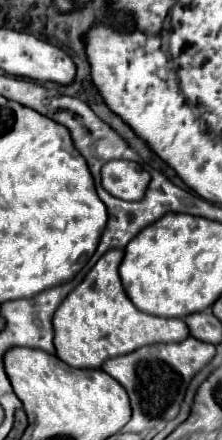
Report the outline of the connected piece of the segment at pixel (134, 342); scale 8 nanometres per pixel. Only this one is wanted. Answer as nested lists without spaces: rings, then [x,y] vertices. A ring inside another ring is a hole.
[[[107,250],[107,254],[99,258],[99,262],[87,272],[83,282],[75,286],[75,290],[71,290],[71,294],[55,312],[55,354],[73,368],[101,368],[105,360],[129,354],[145,344],[181,342],[189,336],[187,324],[183,320],[151,316],[133,306],[121,286],[121,260],[123,250]]]

